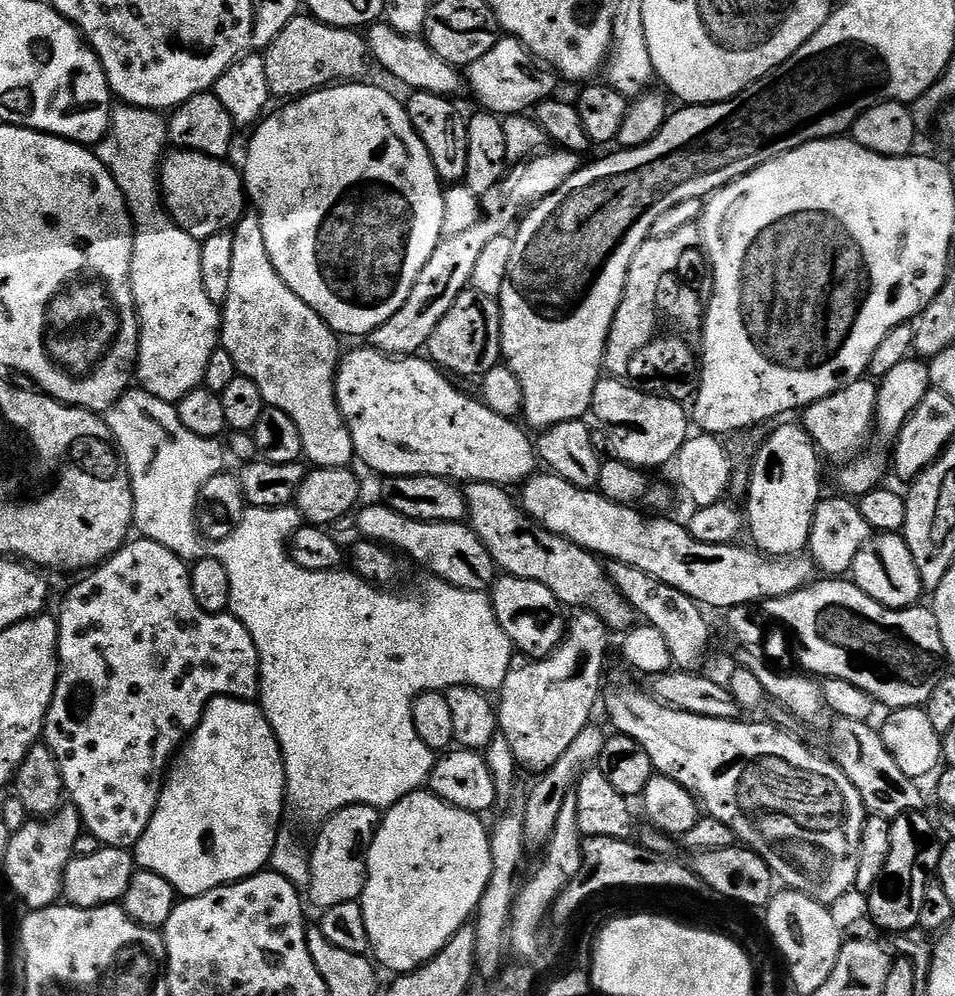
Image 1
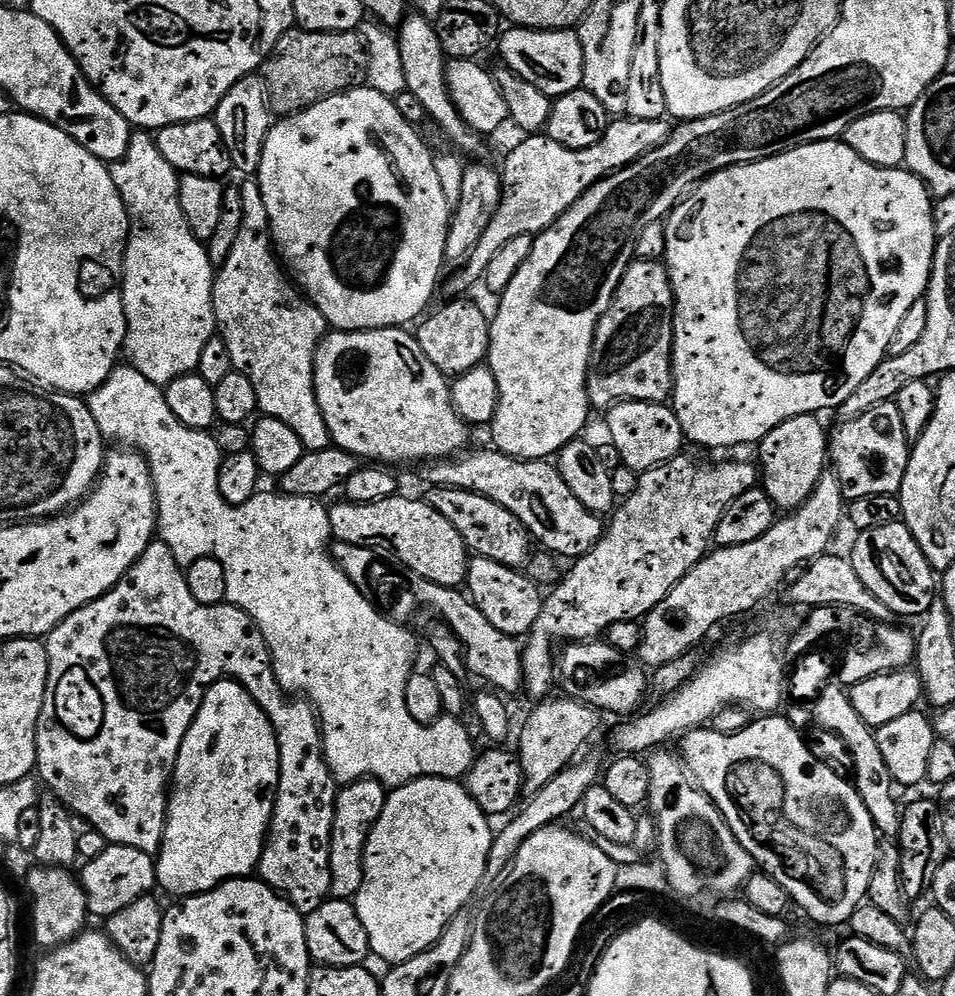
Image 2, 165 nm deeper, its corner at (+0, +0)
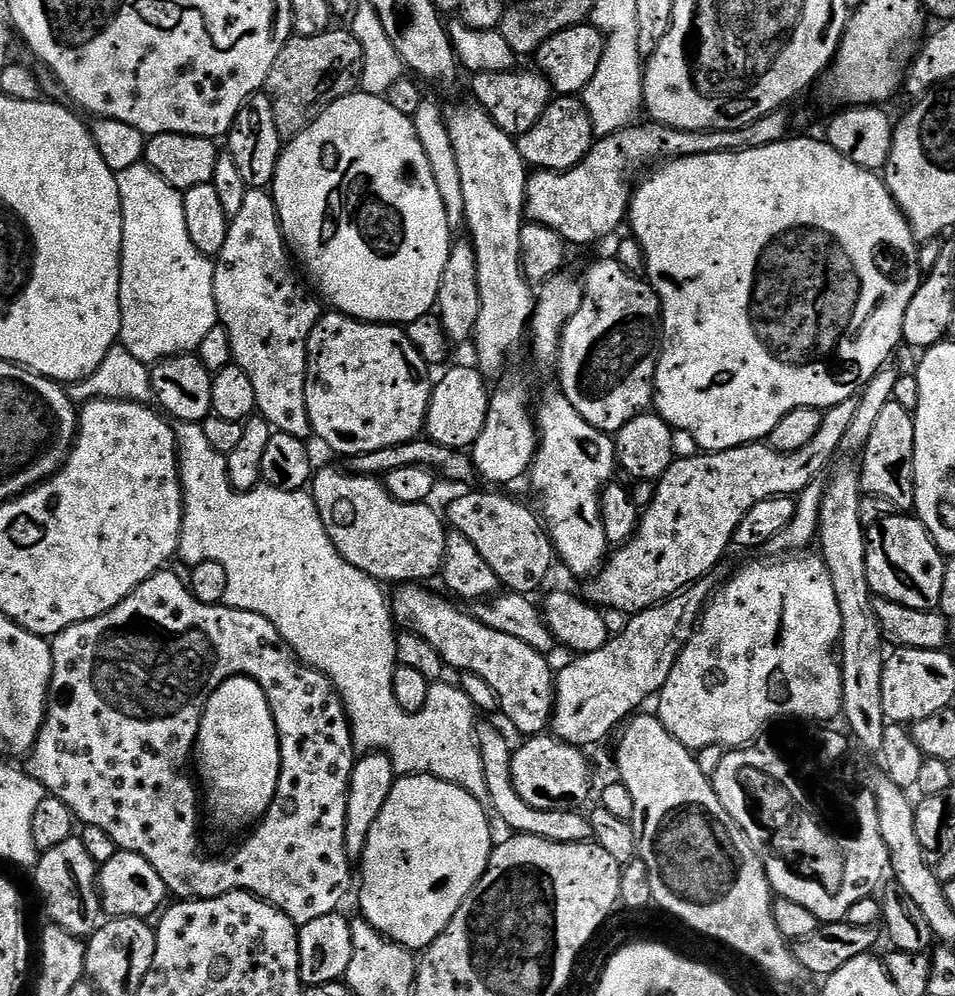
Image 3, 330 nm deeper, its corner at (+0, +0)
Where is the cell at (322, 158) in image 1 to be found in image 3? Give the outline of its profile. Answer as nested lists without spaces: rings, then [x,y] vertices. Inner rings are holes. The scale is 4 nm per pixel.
[[[361,90],[338,98],[338,102],[325,110],[309,128],[302,130],[293,140],[283,145],[270,185],[270,195],[280,215],[280,229],[284,231],[284,239],[291,255],[298,261],[306,276],[308,271],[307,279],[314,288],[316,283],[315,291],[325,301],[328,299],[335,311],[342,312],[353,320],[370,324],[406,326],[414,322],[414,318],[422,318],[435,309],[438,290],[442,286],[442,270],[446,270],[446,262],[454,243],[454,228],[448,222],[446,206],[442,202],[442,194],[438,194],[438,182],[434,182],[434,170],[430,170],[430,158],[426,158],[426,150],[422,150],[413,117],[402,114],[402,110],[394,110],[387,98],[371,96]]]

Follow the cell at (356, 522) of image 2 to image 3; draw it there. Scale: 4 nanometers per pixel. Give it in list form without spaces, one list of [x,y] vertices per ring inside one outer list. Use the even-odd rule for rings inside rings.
[[[324,468],[321,472],[319,469],[310,481],[310,495],[318,506],[322,526],[326,526],[326,534],[330,534],[330,542],[338,550],[338,554],[342,554],[342,558],[346,558],[350,566],[362,570],[377,582],[428,582],[435,572],[437,575],[444,566],[444,551],[448,537],[441,513],[439,516],[434,509],[428,508],[427,503],[398,502],[375,476],[341,472],[336,468]]]

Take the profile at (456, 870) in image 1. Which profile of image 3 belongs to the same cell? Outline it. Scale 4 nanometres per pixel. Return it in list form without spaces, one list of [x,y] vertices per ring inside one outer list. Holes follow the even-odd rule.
[[[400,776],[390,790],[390,798],[386,798],[386,806],[382,806],[382,814],[378,814],[366,842],[362,857],[364,869],[358,872],[359,915],[368,921],[371,928],[403,948],[423,950],[430,947],[442,930],[446,930],[458,906],[462,906],[470,890],[474,890],[488,869],[494,839],[487,815],[485,805],[457,784],[436,776]]]

